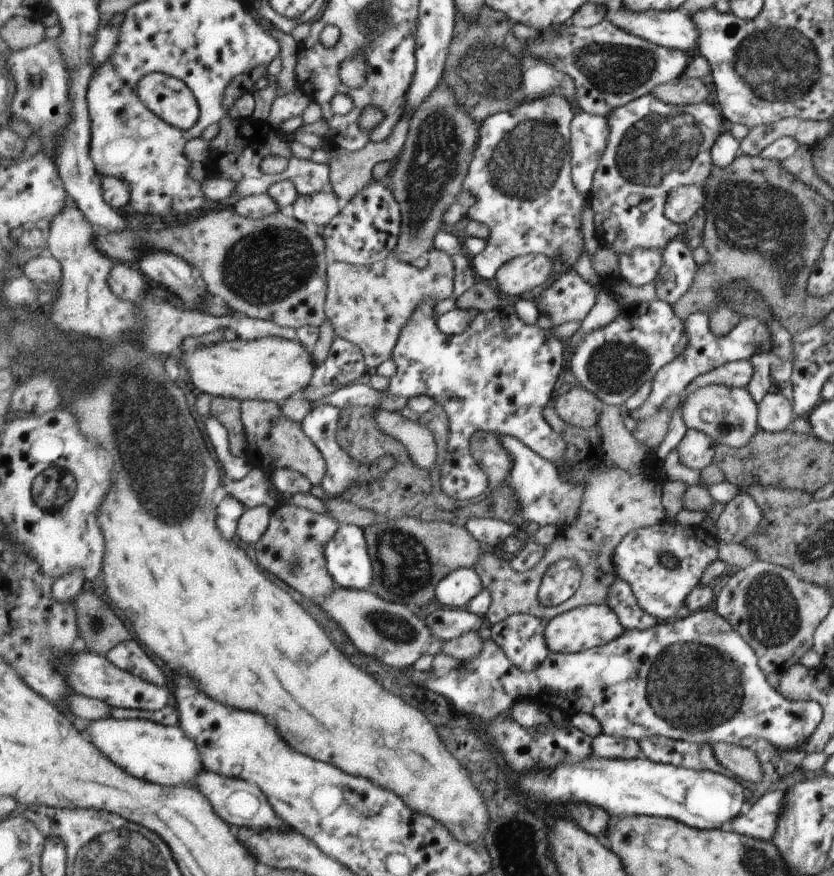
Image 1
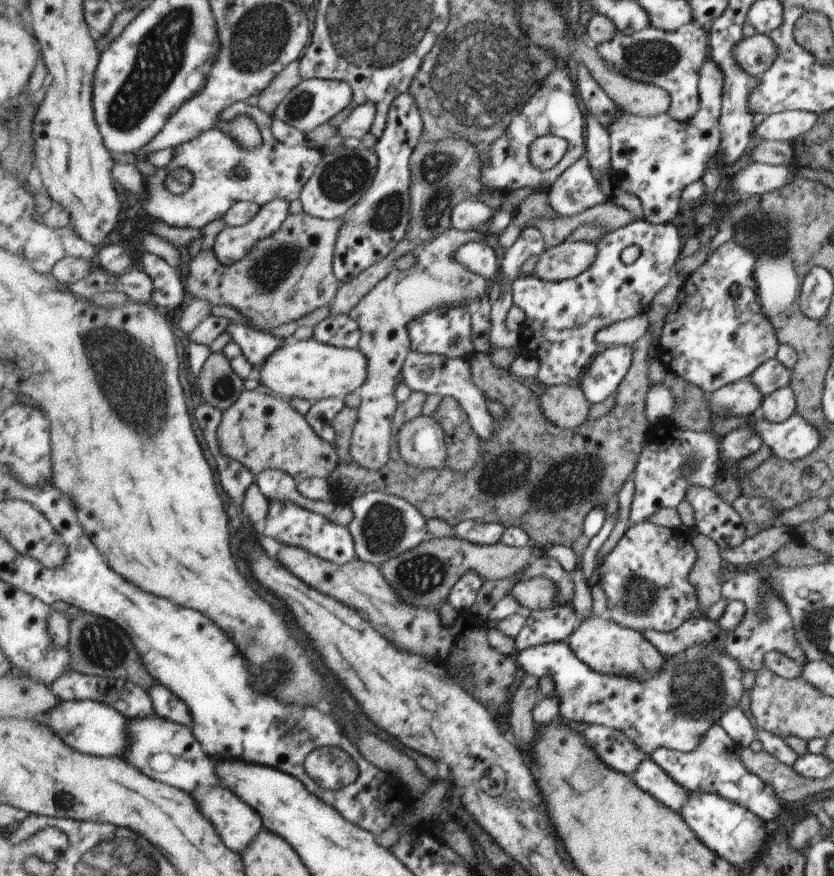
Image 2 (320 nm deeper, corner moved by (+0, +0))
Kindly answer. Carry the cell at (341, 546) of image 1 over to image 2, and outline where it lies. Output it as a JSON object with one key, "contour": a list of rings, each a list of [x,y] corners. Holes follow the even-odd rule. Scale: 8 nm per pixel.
{"contour":[[[270,501],[263,535],[269,536],[281,545],[305,549],[322,559],[344,565],[357,558],[356,542],[348,526],[333,524],[329,517],[313,512],[291,501]]]}

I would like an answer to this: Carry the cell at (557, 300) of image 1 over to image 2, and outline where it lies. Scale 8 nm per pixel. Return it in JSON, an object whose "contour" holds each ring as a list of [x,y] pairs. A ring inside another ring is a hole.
{"contour":[[[637,219],[627,226],[607,232],[601,240],[597,240],[598,255],[593,266],[581,273],[577,278],[551,282],[539,278],[537,275],[521,274],[512,284],[514,304],[520,307],[527,320],[523,324],[523,336],[520,344],[522,354],[538,359],[540,369],[537,379],[545,386],[553,385],[580,385],[587,372],[587,368],[600,353],[600,344],[596,336],[600,330],[610,327],[619,321],[624,321],[645,313],[649,308],[651,298],[661,290],[668,281],[671,266],[679,256],[679,232],[673,224],[653,224],[647,219]],[[631,245],[641,249],[641,256],[628,265],[622,259],[622,252]]]}

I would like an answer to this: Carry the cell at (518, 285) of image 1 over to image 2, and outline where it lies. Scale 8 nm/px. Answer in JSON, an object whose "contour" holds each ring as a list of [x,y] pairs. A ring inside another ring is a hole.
{"contour":[[[567,239],[539,257],[536,273],[539,278],[551,282],[577,278],[593,266],[597,255],[597,242]]]}

